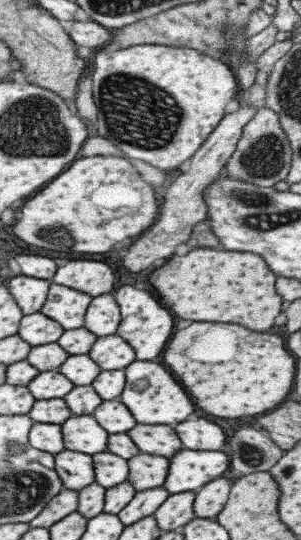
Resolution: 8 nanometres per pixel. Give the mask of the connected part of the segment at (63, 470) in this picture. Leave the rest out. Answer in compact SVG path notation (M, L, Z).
M69 449L54 455L55 469L66 489L79 491L94 482L92 456Z

